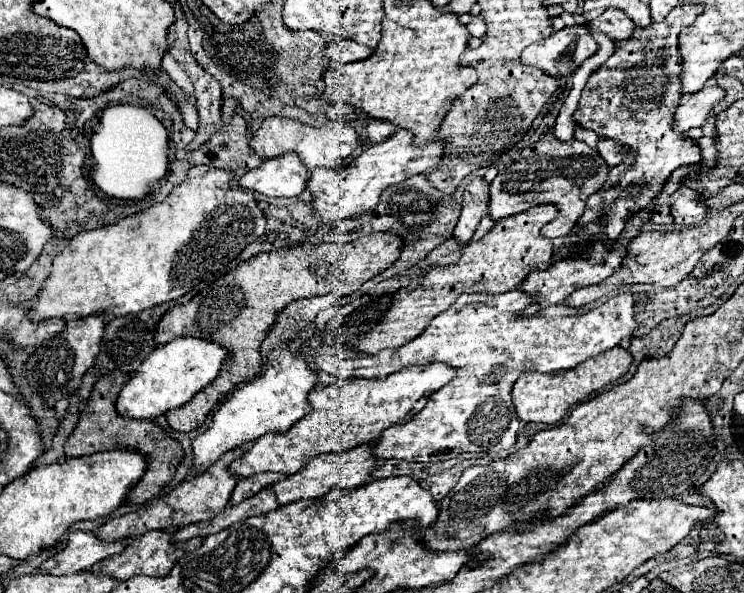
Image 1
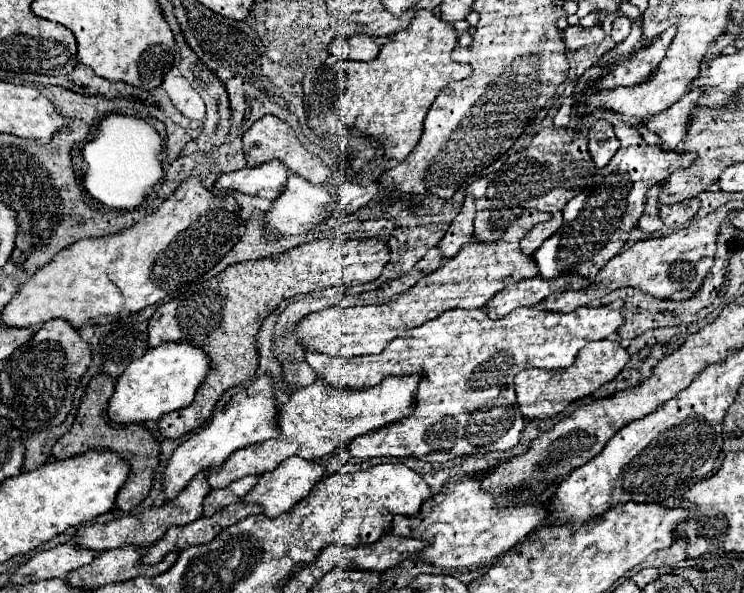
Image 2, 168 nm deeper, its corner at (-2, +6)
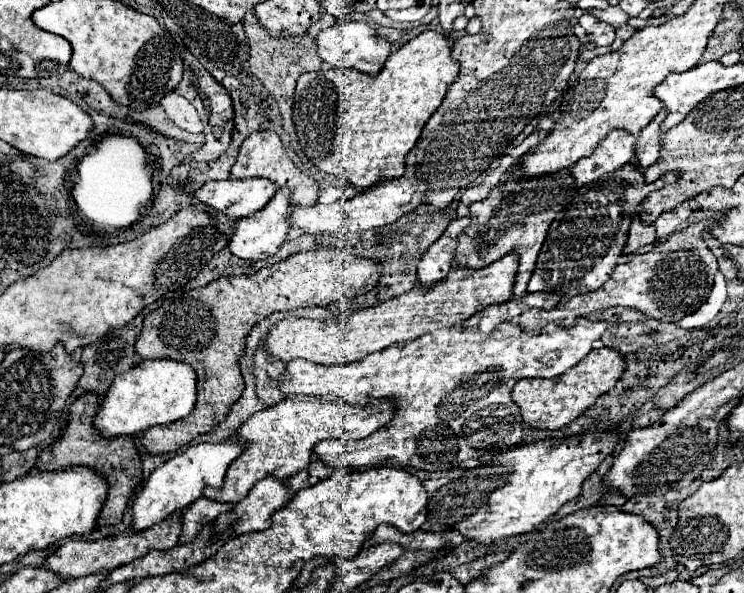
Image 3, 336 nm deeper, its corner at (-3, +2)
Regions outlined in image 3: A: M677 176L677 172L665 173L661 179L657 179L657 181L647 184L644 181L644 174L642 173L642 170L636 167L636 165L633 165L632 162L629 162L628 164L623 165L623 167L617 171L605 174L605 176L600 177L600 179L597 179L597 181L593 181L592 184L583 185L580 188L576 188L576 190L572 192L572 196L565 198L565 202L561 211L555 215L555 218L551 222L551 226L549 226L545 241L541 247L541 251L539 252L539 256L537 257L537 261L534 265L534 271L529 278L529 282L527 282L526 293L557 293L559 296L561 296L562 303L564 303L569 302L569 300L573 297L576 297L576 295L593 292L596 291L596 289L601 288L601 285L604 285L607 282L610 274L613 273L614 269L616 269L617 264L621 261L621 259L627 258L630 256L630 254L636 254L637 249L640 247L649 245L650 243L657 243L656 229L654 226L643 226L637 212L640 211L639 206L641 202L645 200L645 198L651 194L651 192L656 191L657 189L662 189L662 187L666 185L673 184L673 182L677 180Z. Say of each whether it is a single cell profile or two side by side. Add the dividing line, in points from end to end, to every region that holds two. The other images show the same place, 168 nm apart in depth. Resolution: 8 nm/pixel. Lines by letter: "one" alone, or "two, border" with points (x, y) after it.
A: two, border (636, 213), (631, 218), (626, 240), (622, 247), (621, 255), (623, 257)

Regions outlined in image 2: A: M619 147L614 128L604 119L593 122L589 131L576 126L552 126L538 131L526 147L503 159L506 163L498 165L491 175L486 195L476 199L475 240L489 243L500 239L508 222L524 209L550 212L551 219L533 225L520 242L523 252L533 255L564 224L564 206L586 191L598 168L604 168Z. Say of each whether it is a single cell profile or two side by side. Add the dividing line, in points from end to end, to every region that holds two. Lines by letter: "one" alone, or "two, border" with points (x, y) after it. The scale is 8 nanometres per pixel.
A: two, border (586, 131), (587, 148), (597, 168)

